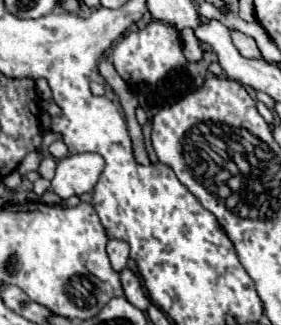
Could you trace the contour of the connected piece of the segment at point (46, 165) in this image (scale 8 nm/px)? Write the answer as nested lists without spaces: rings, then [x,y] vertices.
[[[47,155],[45,159],[43,159],[43,163],[41,163],[41,167],[39,167],[39,175],[43,177],[43,179],[53,179],[53,175],[55,175],[55,159],[51,157],[51,155]]]

